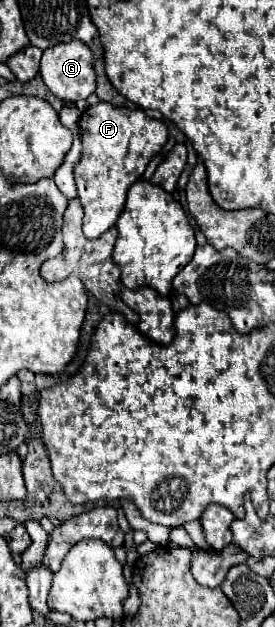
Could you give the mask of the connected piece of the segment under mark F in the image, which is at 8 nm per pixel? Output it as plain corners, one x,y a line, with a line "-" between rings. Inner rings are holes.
103,101
81,113
79,133
83,141
83,159
75,167
75,183
85,213
83,233
87,239
99,239
115,225
123,211
129,187
139,181
149,161
163,149
169,135
163,121
147,117
141,109
113,107

